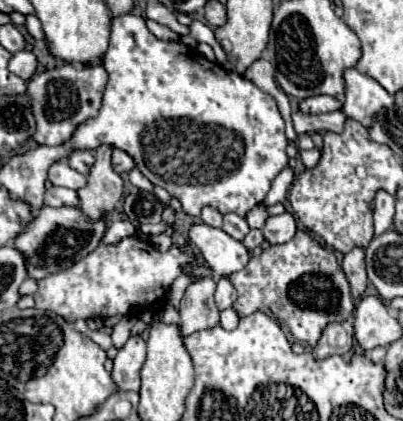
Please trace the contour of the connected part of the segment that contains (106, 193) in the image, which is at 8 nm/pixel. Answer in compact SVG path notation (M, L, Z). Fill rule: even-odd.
M102 144L96 148L96 164L90 170L88 184L78 190L80 208L90 220L98 220L104 212L114 214L116 204L122 198L122 178L112 168L112 146Z

